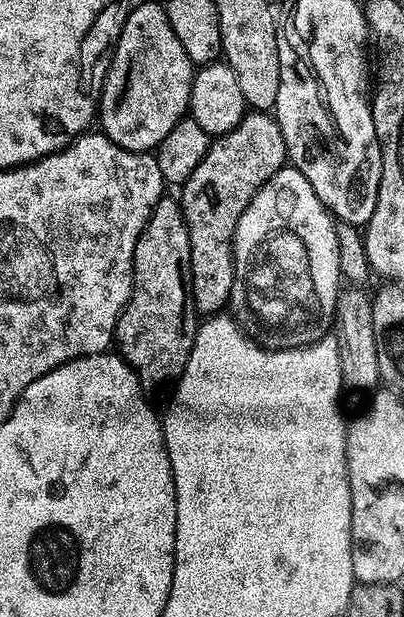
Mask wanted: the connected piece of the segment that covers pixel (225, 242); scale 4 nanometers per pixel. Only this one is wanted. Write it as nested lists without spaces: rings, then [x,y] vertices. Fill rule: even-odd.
[[[252,110],[244,115],[243,120],[229,133],[218,136],[205,153],[201,165],[181,184],[181,206],[185,225],[189,229],[191,246],[191,296],[196,312],[200,316],[210,317],[220,314],[230,304],[233,277],[235,276],[235,230],[241,213],[253,201],[253,197],[288,162],[285,137],[281,137],[279,122],[274,114]]]

